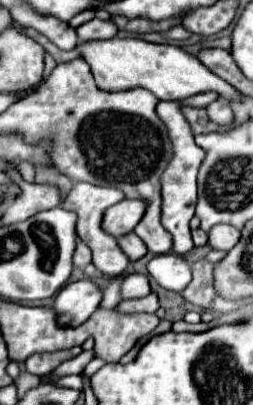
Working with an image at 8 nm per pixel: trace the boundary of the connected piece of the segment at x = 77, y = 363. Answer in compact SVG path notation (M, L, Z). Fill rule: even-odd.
M81 352L79 356L63 362L57 370L49 372L47 376L41 376L41 384L55 384L59 378L69 376L69 374L81 374L83 368L87 366L87 362L93 360L93 352Z

